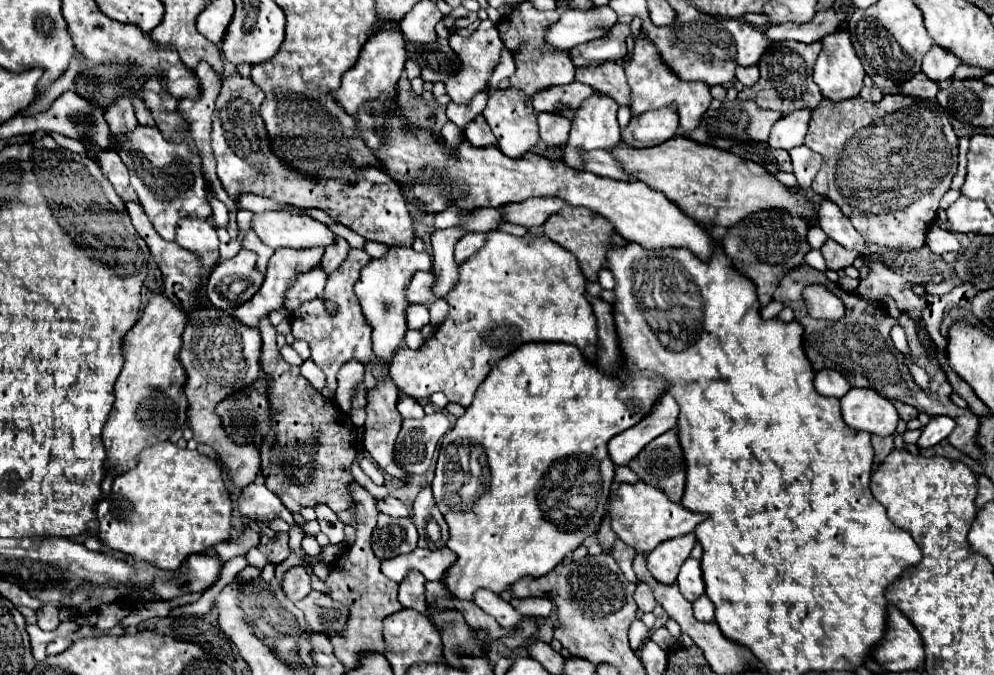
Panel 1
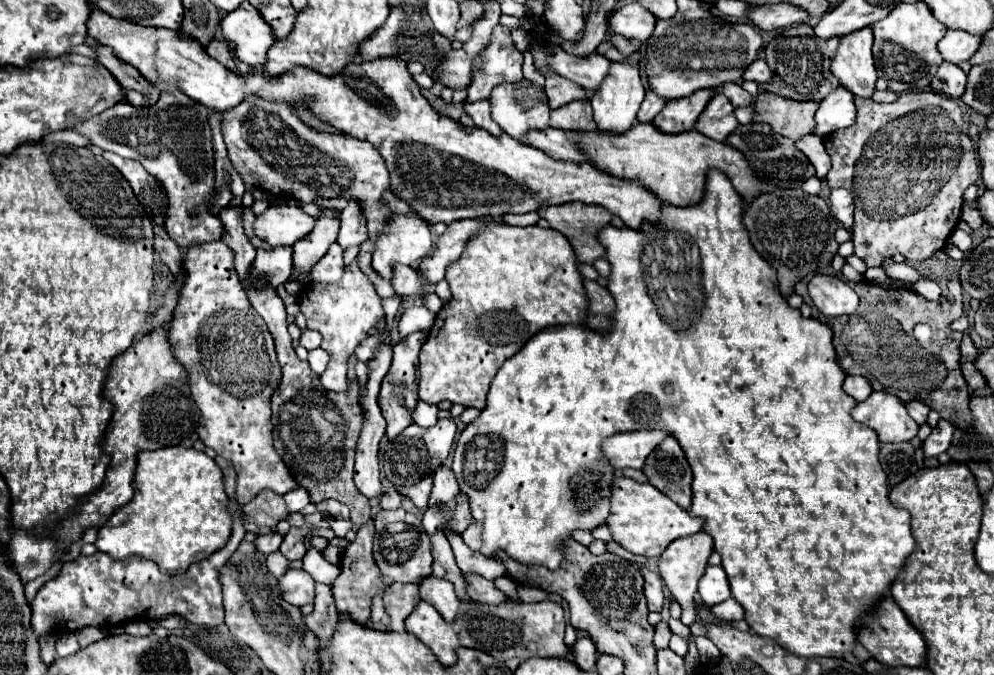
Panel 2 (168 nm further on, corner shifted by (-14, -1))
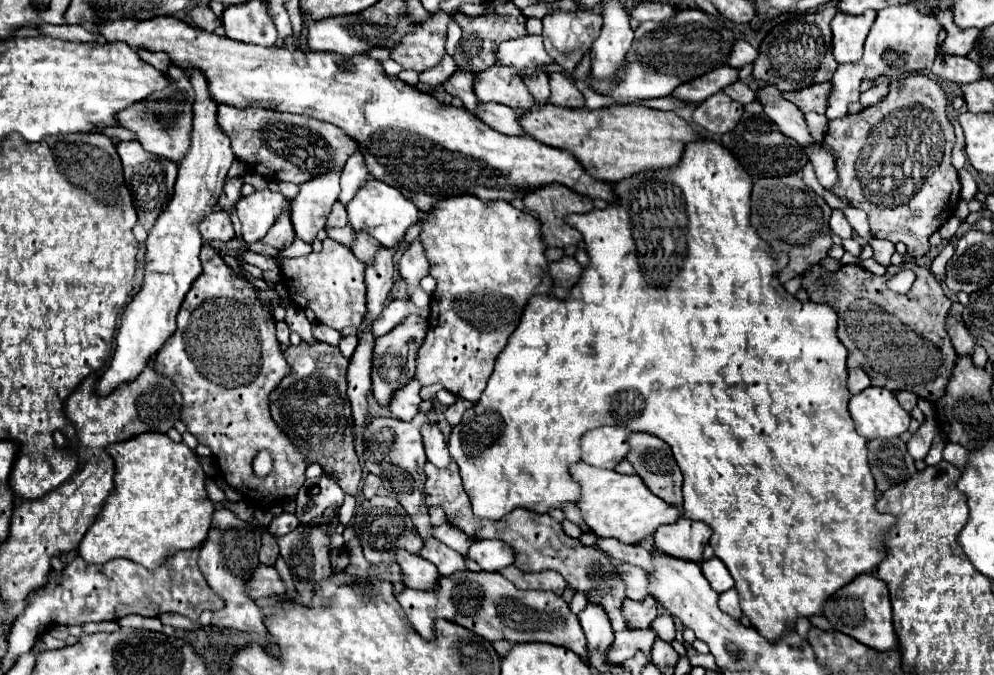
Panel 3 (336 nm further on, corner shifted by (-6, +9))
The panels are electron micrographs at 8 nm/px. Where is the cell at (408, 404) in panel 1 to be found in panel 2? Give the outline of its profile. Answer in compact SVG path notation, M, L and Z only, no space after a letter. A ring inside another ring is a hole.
M420 400L416 404L416 410L414 410L412 418L414 418L416 424L420 424L424 428L430 428L430 426L434 426L438 422L438 412L440 412L438 406L432 406L432 404L426 404L426 402Z

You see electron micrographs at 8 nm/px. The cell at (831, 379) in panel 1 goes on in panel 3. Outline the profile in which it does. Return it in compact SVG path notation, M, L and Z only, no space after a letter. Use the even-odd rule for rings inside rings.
M850 370L850 374L848 374L848 390L850 390L850 394L858 394L868 386L870 386L870 378L868 378L868 374L864 370Z

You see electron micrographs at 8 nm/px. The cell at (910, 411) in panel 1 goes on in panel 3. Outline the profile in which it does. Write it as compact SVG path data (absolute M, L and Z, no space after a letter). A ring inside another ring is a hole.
M906 390L898 392L898 394L896 394L896 398L898 398L900 406L902 406L904 410L908 410L908 412L910 412L910 410L916 406L916 402L918 402L918 396L916 396L914 392L906 392Z

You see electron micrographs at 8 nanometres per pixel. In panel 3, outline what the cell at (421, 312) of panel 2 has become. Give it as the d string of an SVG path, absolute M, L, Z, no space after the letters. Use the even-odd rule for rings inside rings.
M392 300L390 304L384 306L382 314L374 320L374 326L372 326L372 334L374 338L378 336L384 336L386 332L390 332L394 326L398 326L406 316L410 314L418 314L420 310L412 306L408 300Z

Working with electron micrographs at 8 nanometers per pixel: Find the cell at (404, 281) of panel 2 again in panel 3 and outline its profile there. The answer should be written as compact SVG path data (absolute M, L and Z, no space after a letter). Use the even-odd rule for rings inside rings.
M354 230L354 246L352 246L352 252L358 260L362 260L364 264L370 264L374 260L374 250L380 248L380 242L370 238L370 234L362 234L362 232L356 232Z

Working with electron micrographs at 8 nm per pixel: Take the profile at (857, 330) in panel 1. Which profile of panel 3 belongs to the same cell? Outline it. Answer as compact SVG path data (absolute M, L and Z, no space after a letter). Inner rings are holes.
M916 264L912 268L916 272L916 282L906 294L896 294L886 288L886 280L892 276L892 272L896 272L896 266L890 268L886 276L874 276L862 266L842 266L836 274L832 274L832 280L836 284L834 288L826 286L826 278L816 278L812 272L806 272L802 286L812 294L810 300L828 304L836 310L838 338L848 348L848 368L862 368L870 376L872 386L882 386L892 392L912 390L916 396L936 402L944 394L952 366L956 362L954 346L950 342L950 336L946 334L946 314L952 302L950 298L946 298L940 280L928 268L920 268Z

